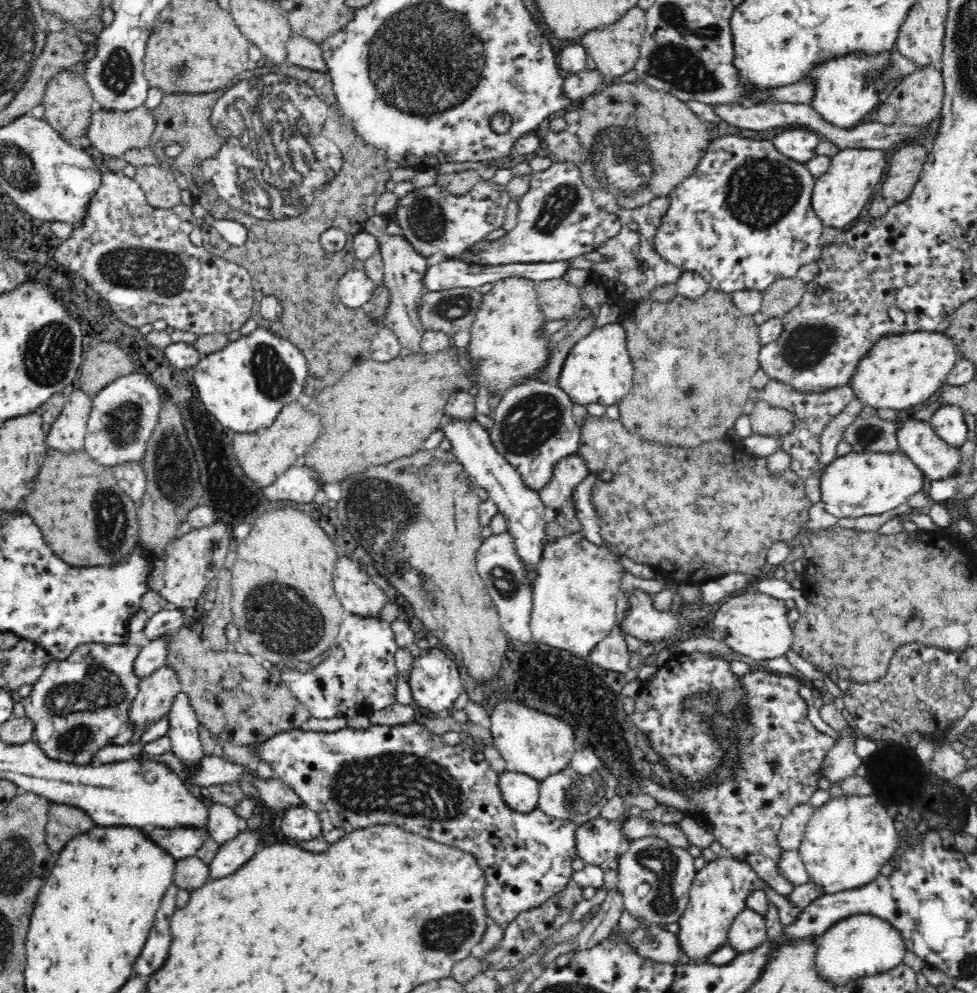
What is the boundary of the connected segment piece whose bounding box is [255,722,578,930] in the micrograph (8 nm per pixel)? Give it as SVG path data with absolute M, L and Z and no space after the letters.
M372 723L366 730L354 730L354 728L347 727L344 730L336 730L336 732L304 732L304 730L297 729L278 734L276 737L266 740L266 742L256 744L255 747L259 748L260 761L268 761L268 764L274 769L275 776L278 776L282 783L287 784L295 792L295 795L300 797L302 804L316 812L321 822L321 834L329 843L336 842L341 836L355 828L364 828L375 824L394 824L424 838L436 840L442 844L458 847L472 853L478 859L478 863L480 863L480 867L484 869L484 875L486 875L487 887L484 891L484 899L486 899L488 916L492 922L504 930L508 927L510 921L516 918L516 915L541 905L555 892L561 891L571 880L571 874L574 870L570 867L570 863L578 856L578 849L576 849L578 824L571 820L554 819L553 816L542 812L538 808L526 813L512 810L502 798L497 781L498 773L492 770L488 762L474 760L472 748L462 741L454 746L444 743L441 737L431 733L421 723L402 723L394 724L394 726Z

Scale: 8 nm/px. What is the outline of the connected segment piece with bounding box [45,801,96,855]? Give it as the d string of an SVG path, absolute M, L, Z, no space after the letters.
M49 801L45 842L55 855L74 835L86 832L94 825L90 815L81 808Z

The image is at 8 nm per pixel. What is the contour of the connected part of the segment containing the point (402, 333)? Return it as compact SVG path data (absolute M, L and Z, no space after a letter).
M382 236L379 247L384 263L383 284L389 290L389 303L381 319L382 324L388 327L398 337L400 344L409 348L410 352L422 353L423 350L420 350L419 344L426 330L420 321L418 300L426 292L422 280L428 270L427 258L414 251L412 245L403 236Z

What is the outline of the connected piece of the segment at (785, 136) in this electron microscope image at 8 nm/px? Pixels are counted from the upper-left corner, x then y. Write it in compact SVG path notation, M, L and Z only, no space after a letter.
M801 127L782 131L771 140L774 148L784 156L804 164L815 155L814 150L818 142L814 131Z

